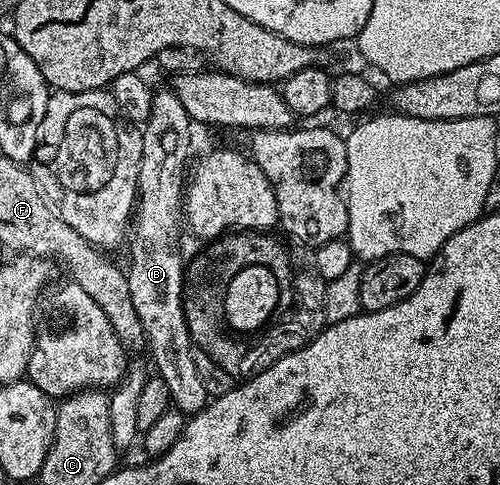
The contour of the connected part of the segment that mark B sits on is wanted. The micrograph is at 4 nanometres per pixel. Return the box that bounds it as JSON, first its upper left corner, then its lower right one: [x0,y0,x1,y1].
[126,90,208,417]

